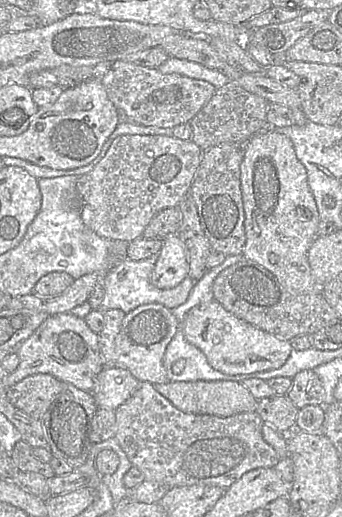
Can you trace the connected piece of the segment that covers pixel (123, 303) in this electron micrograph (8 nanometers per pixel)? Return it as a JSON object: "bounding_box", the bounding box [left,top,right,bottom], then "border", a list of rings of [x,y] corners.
{"bounding_box":[92,255,196,314],"border":[[[157,255],[150,258],[134,261],[129,258],[122,259],[112,266],[103,276],[102,285],[104,287],[104,299],[99,309],[92,310],[110,310],[119,309],[125,314],[135,308],[151,303],[158,303],[170,310],[185,303],[192,291],[196,281],[187,276],[178,286],[171,289],[159,289],[151,283],[151,274],[157,261]]]}

